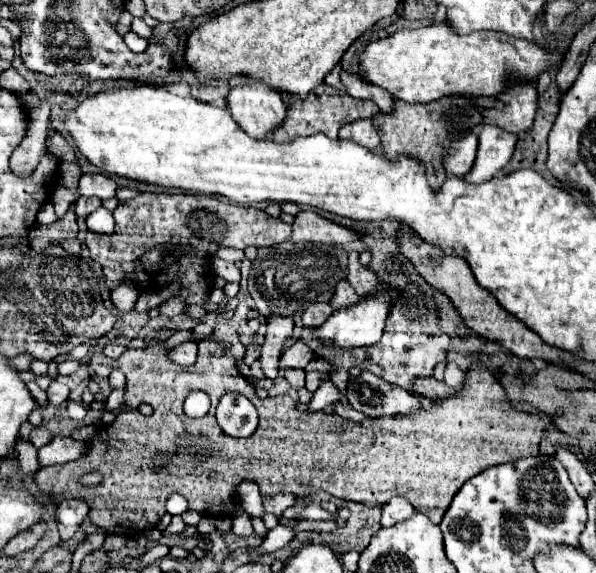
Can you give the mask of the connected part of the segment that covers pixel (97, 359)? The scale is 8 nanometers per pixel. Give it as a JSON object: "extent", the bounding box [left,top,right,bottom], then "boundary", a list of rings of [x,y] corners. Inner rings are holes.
{"extent":[34,323,544,537],"boundary":[[[218,323],[214,327],[214,333],[198,343],[198,361],[192,367],[176,365],[169,359],[171,349],[158,342],[146,349],[126,349],[118,359],[110,359],[104,353],[94,353],[88,359],[88,365],[92,371],[102,377],[102,371],[120,369],[126,375],[126,393],[124,393],[124,413],[120,413],[114,423],[108,427],[98,429],[90,441],[86,441],[86,453],[74,461],[62,463],[62,465],[50,465],[40,467],[34,475],[34,481],[38,489],[44,495],[50,495],[54,503],[60,503],[66,499],[82,499],[90,507],[90,521],[96,527],[102,527],[104,531],[112,535],[122,537],[134,537],[144,531],[150,531],[158,525],[158,521],[164,517],[164,503],[172,493],[180,493],[188,501],[188,509],[198,511],[204,517],[234,517],[236,513],[236,491],[242,481],[254,481],[260,487],[262,497],[272,497],[276,493],[290,493],[296,499],[310,497],[312,491],[324,491],[332,497],[344,499],[344,501],[356,501],[364,503],[368,507],[374,505],[386,505],[392,497],[400,495],[412,503],[416,511],[422,513],[436,513],[428,515],[432,523],[440,523],[444,511],[448,509],[452,497],[456,495],[456,489],[464,485],[470,477],[476,473],[482,473],[488,467],[516,461],[522,457],[538,455],[538,443],[544,437],[544,421],[538,415],[532,413],[520,413],[514,411],[504,395],[502,385],[492,377],[492,373],[474,361],[472,371],[466,373],[464,379],[464,391],[458,393],[458,397],[444,399],[438,403],[432,403],[430,409],[422,409],[416,413],[416,417],[384,417],[384,419],[366,419],[362,423],[352,423],[342,419],[340,415],[316,411],[316,413],[302,413],[296,409],[294,401],[288,395],[276,395],[268,399],[258,399],[254,393],[254,385],[242,377],[238,371],[238,361],[244,357],[244,347],[236,335],[236,331],[226,325]],[[218,341],[230,343],[230,347],[220,347]],[[190,391],[204,391],[210,397],[210,411],[202,419],[190,419],[184,415],[182,405]],[[228,391],[238,391],[240,395],[248,397],[256,403],[256,409],[260,413],[258,429],[248,439],[236,439],[224,435],[224,431],[218,427],[214,411],[220,401],[220,397]],[[142,403],[152,405],[152,415],[142,415],[138,407]],[[158,453],[166,453],[170,459],[166,459],[166,465],[160,469],[154,469],[152,459]],[[98,471],[104,477],[104,483],[88,489],[78,483],[78,477],[84,473]]]}

